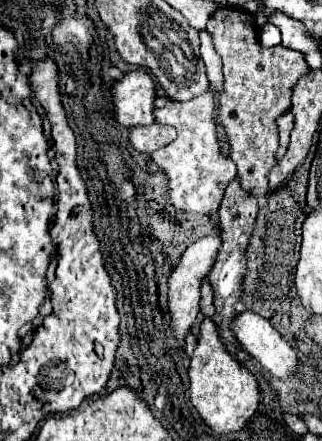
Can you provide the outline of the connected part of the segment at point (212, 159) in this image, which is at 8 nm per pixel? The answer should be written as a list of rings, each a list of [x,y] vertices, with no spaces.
[[[208,91],[184,103],[166,101],[164,107],[154,109],[154,121],[160,125],[172,125],[178,131],[178,137],[170,145],[148,155],[148,159],[156,163],[168,179],[166,189],[170,205],[176,211],[214,215],[224,197],[226,185],[236,175],[234,161],[220,151],[216,125],[216,95]]]

